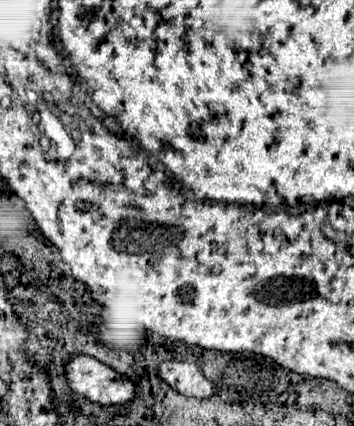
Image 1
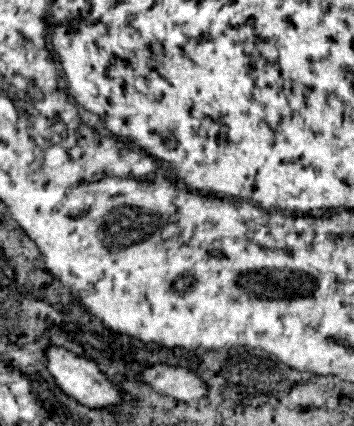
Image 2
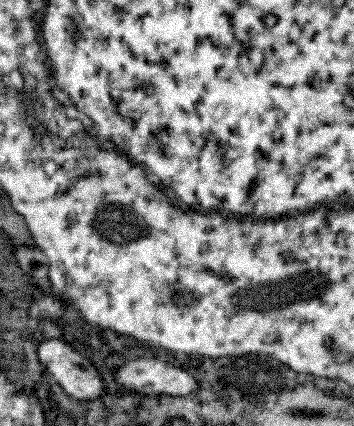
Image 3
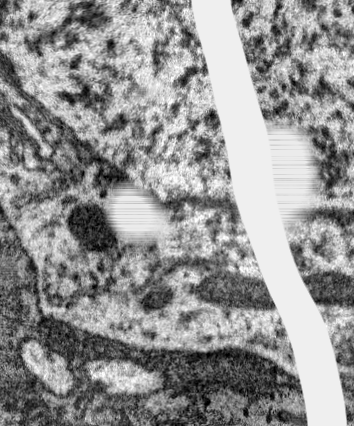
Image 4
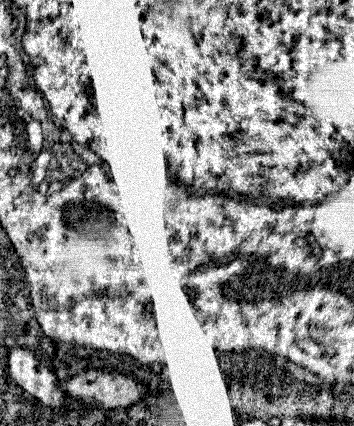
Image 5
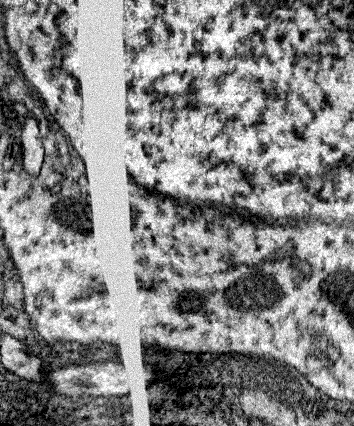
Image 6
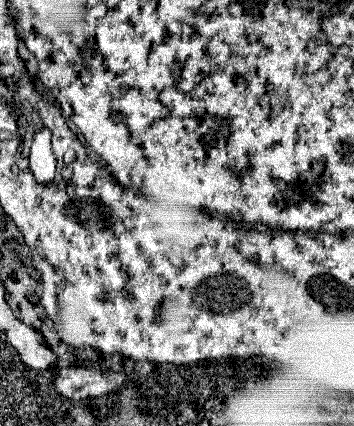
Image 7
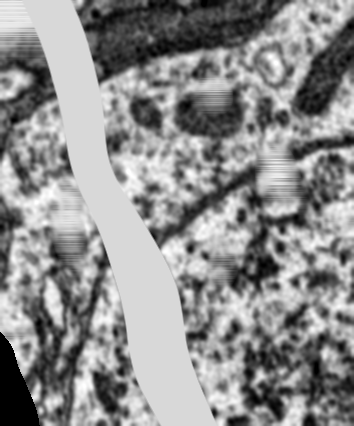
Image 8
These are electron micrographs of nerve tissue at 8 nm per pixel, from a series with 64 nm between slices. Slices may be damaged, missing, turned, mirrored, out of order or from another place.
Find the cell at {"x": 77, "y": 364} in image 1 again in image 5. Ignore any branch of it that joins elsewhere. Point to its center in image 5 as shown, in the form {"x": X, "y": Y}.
{"x": 38, "y": 381}

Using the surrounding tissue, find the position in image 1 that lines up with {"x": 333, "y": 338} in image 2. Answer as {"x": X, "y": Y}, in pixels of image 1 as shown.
{"x": 335, "y": 342}

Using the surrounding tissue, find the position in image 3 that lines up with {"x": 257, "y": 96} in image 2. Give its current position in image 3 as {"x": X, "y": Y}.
{"x": 262, "y": 96}

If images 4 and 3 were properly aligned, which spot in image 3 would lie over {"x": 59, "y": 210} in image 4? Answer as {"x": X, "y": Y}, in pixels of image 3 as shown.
{"x": 72, "y": 207}

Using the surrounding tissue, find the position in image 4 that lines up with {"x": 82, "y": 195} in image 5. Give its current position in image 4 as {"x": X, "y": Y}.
{"x": 79, "y": 197}

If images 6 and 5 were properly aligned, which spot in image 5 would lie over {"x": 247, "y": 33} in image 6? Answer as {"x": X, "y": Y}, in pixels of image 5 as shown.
{"x": 246, "y": 34}

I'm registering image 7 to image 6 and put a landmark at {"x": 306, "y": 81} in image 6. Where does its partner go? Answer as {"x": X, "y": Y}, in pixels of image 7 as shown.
{"x": 290, "y": 77}

